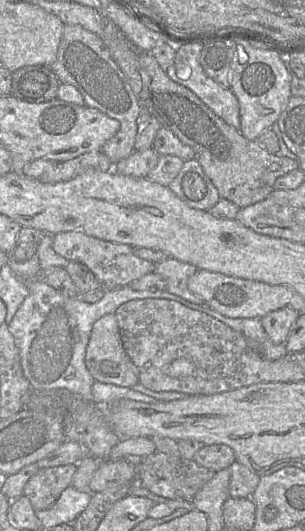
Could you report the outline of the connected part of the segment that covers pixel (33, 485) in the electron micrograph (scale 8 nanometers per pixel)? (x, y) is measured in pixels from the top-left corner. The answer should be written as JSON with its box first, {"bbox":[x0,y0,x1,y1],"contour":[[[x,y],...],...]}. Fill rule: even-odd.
{"bbox":[23,464,75,511],"contour":[[[75,464],[40,469],[26,483],[23,490],[35,511],[51,507],[61,493],[72,484]]]}

